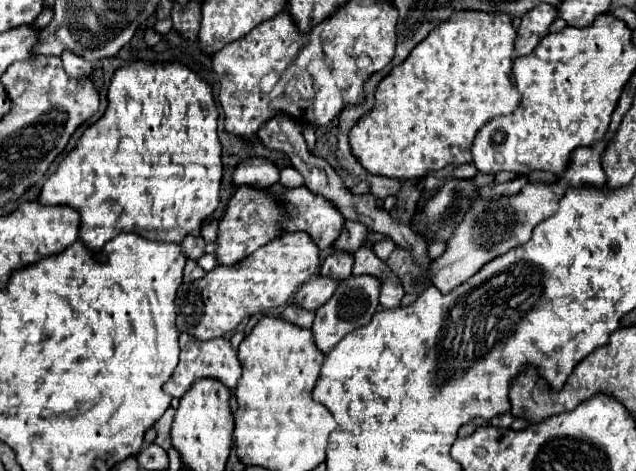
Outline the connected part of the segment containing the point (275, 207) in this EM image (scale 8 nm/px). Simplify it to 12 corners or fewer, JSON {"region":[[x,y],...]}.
{"region":[[237,187],[219,221],[217,265],[235,265],[281,233],[283,207]]}

